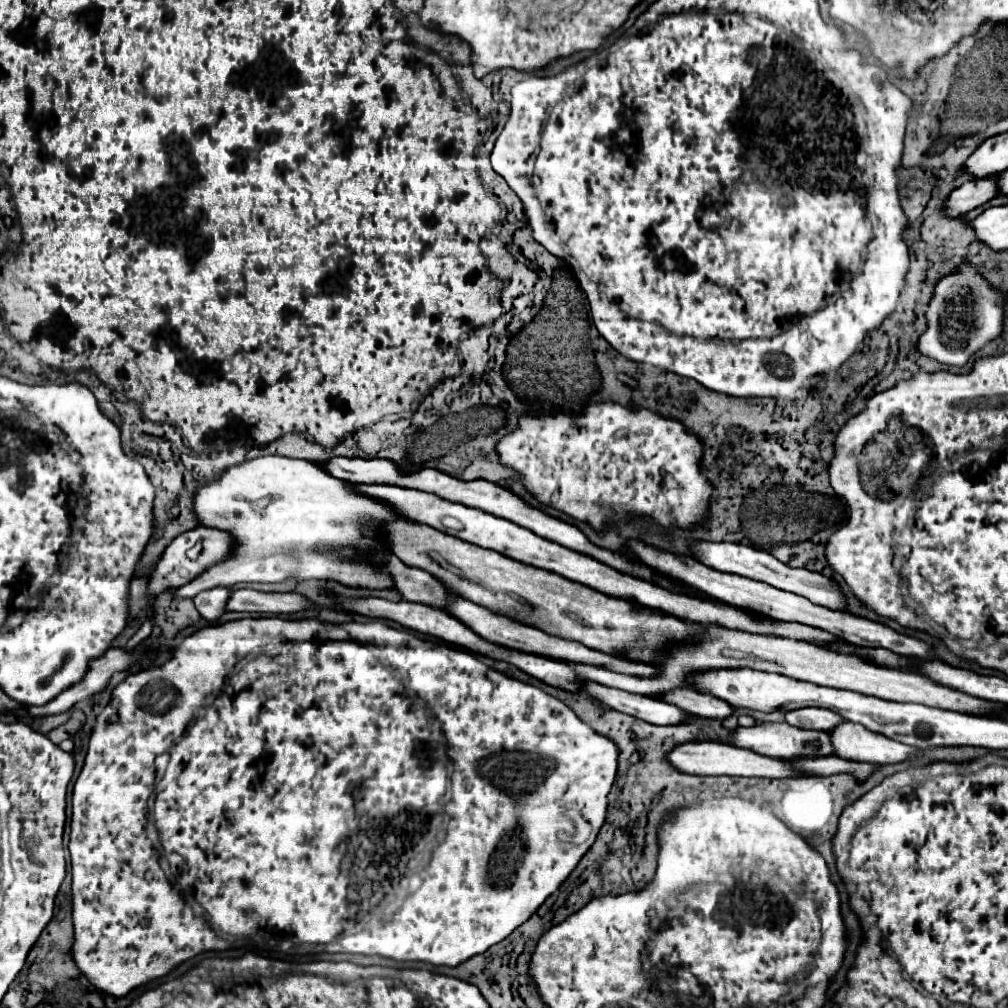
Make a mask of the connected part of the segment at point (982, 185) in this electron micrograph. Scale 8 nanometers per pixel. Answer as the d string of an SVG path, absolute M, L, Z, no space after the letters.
M989 175L983 179L967 179L965 183L961 183L961 187L957 187L949 201L947 201L947 213L949 215L957 215L963 217L965 213L969 213L971 209L987 203L991 197L997 195L997 181L999 177Z

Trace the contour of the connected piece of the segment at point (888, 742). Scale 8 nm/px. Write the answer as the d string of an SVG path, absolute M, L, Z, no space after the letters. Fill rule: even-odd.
M849 721L829 729L827 735L835 755L859 763L897 763L915 751L915 747L901 745L885 735L873 733Z

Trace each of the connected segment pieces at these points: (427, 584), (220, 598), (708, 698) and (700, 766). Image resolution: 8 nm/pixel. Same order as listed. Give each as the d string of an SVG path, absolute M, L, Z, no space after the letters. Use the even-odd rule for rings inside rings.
M393 557L393 563L389 563L389 569L393 571L393 579L397 579L395 587L407 601L417 601L431 607L443 607L449 591L433 579L427 571L421 569L409 569L405 567L397 557Z
M215 587L209 591L201 591L197 597L193 597L197 611L205 621L217 621L227 613L227 601L229 601L229 589L227 587Z
M673 689L673 691L667 691L663 695L657 695L655 699L663 701L663 703L669 703L669 705L675 705L675 707L681 707L683 711L687 713L695 713L695 715L701 715L701 717L715 717L715 719L725 719L731 715L733 707L713 695L705 695L705 693L697 693L697 691L691 691L691 689Z
M697 741L697 743L681 743L675 745L667 755L667 763L681 773L689 775L737 775L737 777L797 777L797 773L781 759L771 759L765 755L757 755L749 749L739 749L727 743L717 741Z

